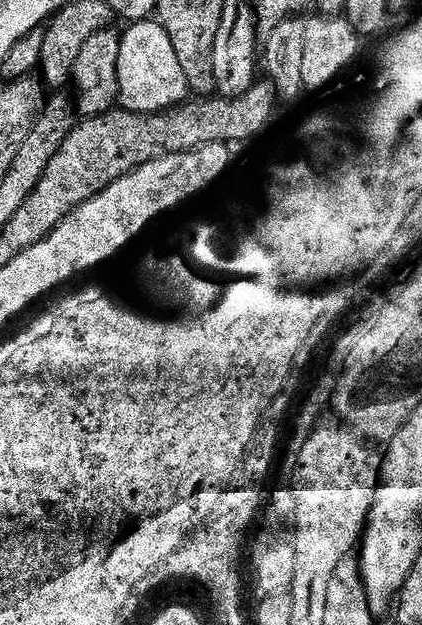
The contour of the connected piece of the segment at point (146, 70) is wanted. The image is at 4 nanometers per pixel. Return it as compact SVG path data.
M143 18L129 27L120 46L117 103L127 112L143 114L157 114L183 103L188 96L186 74L165 24L154 18Z

